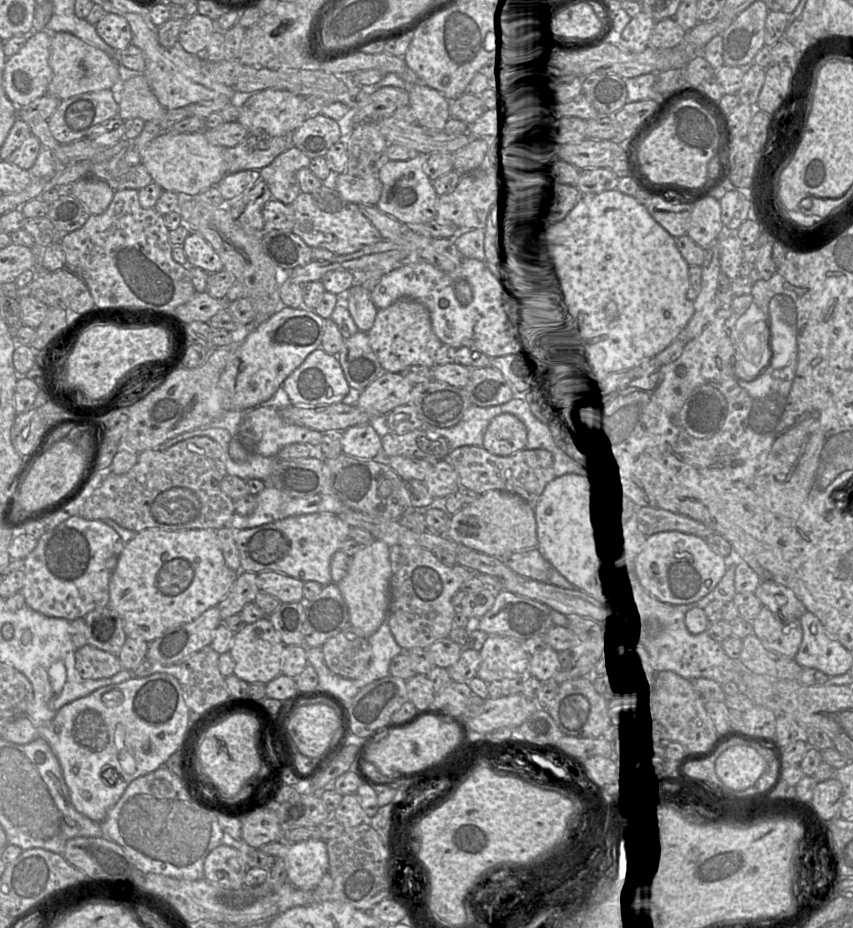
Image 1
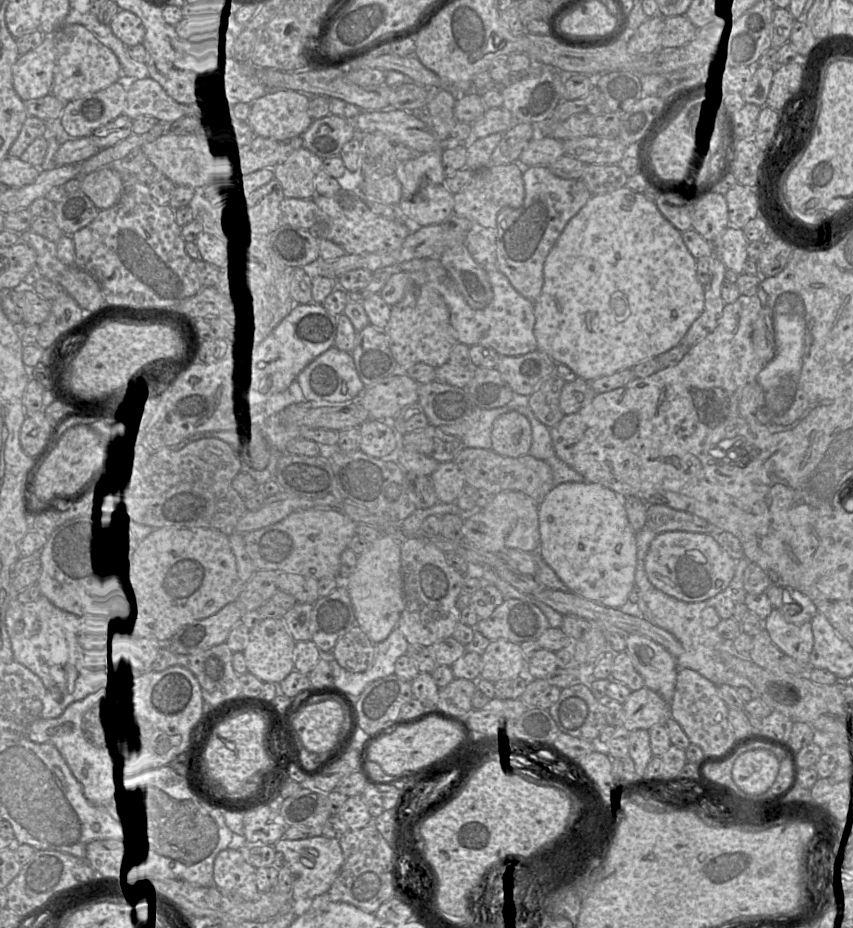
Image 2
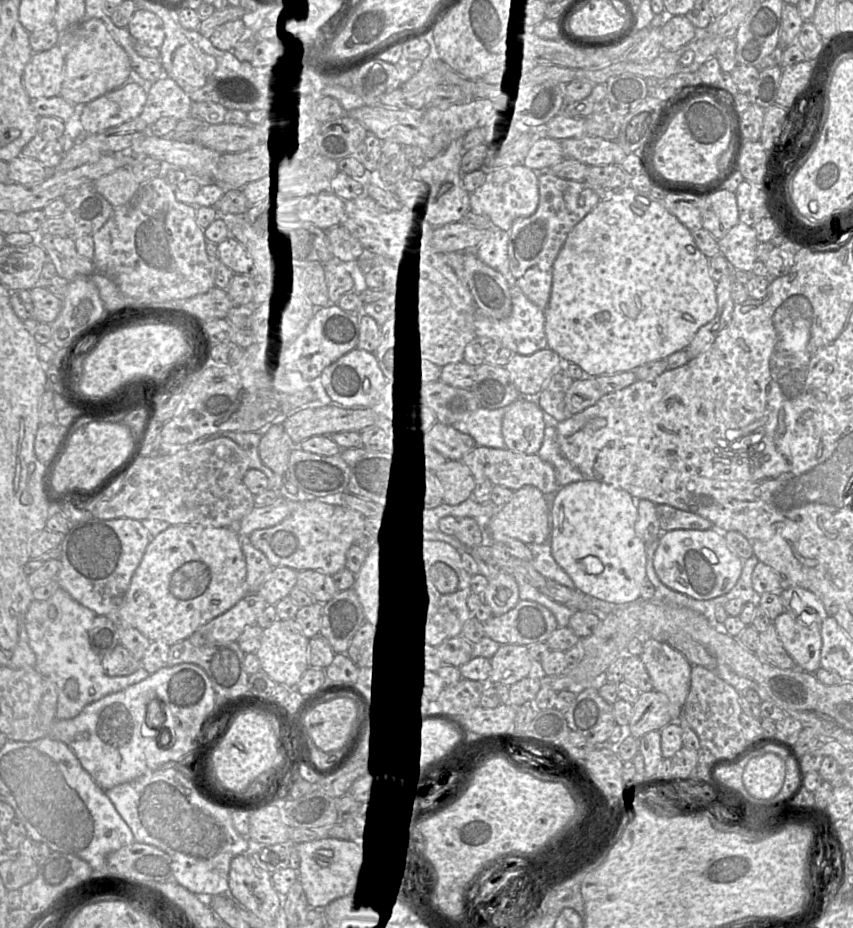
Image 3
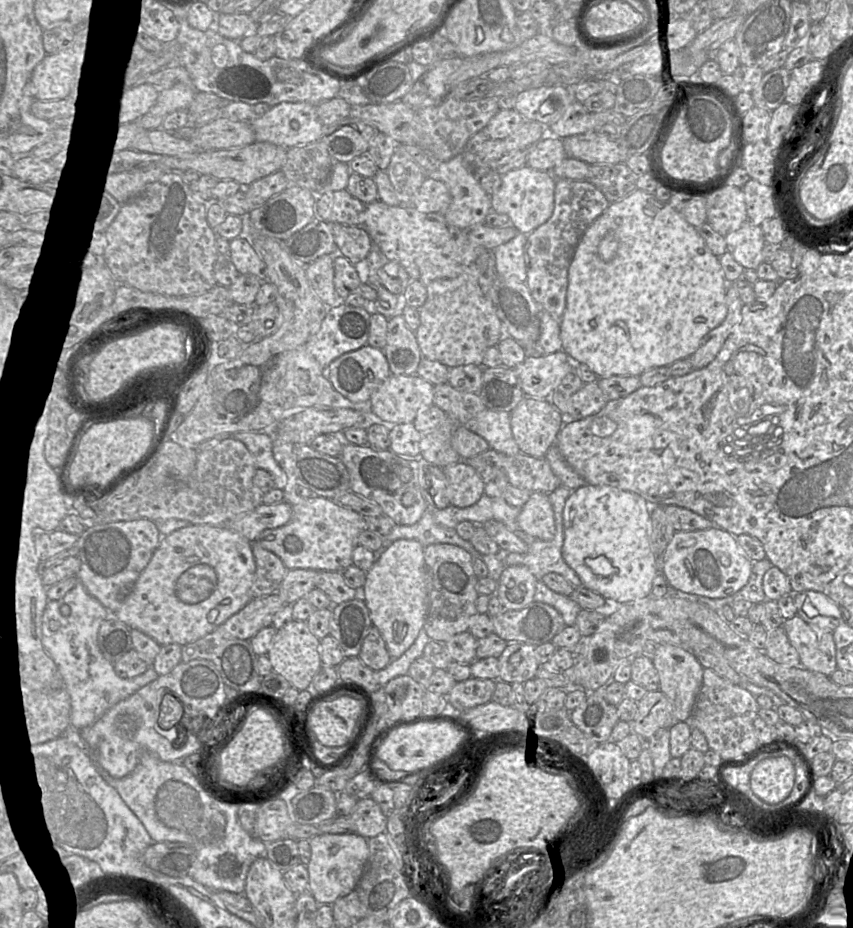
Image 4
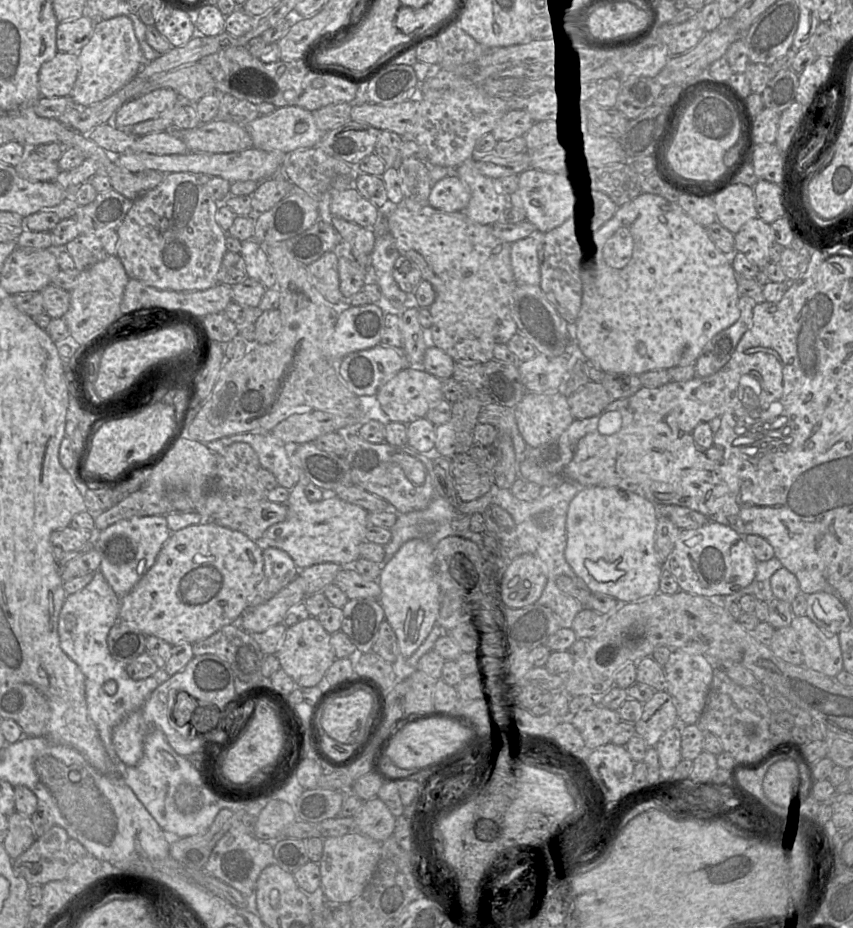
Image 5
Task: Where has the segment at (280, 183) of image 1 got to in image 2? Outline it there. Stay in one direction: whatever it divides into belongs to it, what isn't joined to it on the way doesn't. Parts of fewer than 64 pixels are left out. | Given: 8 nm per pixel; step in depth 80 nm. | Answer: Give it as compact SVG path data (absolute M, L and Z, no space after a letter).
M302 147L273 168L274 179L279 182L285 198L314 198L317 193L313 181L322 165L322 158Z

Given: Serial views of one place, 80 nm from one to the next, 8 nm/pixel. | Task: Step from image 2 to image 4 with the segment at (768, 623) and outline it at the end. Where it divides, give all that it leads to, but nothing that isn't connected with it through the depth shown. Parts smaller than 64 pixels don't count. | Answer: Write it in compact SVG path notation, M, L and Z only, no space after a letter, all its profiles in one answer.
M798 615L785 619L782 628L797 650L802 667L825 676L837 670L832 632L813 627Z

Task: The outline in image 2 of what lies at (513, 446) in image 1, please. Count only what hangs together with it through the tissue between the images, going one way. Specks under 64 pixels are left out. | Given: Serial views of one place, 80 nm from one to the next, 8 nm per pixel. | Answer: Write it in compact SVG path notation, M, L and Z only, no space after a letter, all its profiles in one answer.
M517 411L498 416L492 425L491 450L508 457L520 457L529 453L532 429L529 420Z

